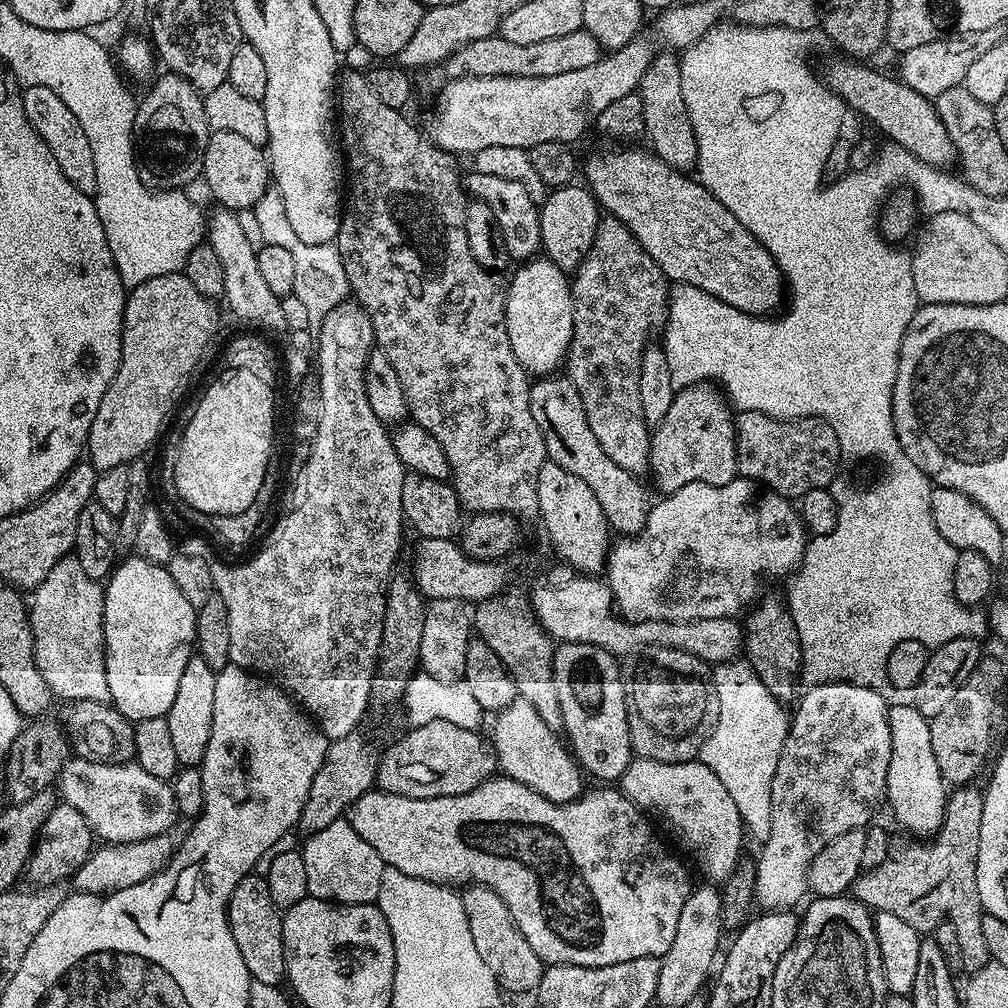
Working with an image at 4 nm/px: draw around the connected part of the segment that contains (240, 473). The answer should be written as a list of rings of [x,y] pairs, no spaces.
[[[228,367],[204,392],[196,404],[184,436],[179,437],[181,454],[176,468],[176,496],[205,517],[234,515],[246,510],[256,499],[272,456],[272,431],[276,428],[276,396],[273,385],[261,383],[246,372],[231,373]]]

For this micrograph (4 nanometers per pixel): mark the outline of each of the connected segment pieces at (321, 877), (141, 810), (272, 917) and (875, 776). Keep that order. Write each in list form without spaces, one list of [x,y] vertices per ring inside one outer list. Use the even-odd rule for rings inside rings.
[[[351,819],[330,822],[326,830],[318,830],[318,834],[307,837],[303,844],[309,896],[329,900],[332,904],[375,904],[386,865],[378,850],[354,830]]]
[[[69,759],[58,777],[59,788],[59,799],[74,806],[90,822],[93,833],[109,845],[171,833],[172,823],[178,820],[173,785],[154,778],[154,774],[146,774],[135,762],[99,764],[97,760]]]
[[[249,874],[242,878],[242,882],[238,882],[238,886],[234,886],[234,894],[230,894],[228,903],[228,925],[248,975],[269,986],[283,985],[288,971],[282,938],[282,912],[274,906],[274,898],[270,898],[270,886],[264,881],[263,875]]]
[[[814,684],[807,689],[808,693],[799,697],[795,705],[796,713],[793,711],[788,726],[788,737],[782,746],[782,754],[778,758],[778,770],[774,770],[774,782],[772,783],[772,813],[770,814],[770,838],[763,841],[760,857],[754,860],[757,872],[755,903],[761,904],[764,910],[792,910],[796,903],[803,898],[804,892],[809,891],[808,871],[810,862],[822,854],[822,850],[830,842],[834,842],[842,834],[846,834],[855,828],[864,828],[869,823],[868,819],[876,812],[876,807],[882,804],[886,796],[886,770],[890,766],[890,726],[888,725],[888,710],[890,707],[885,693],[875,692],[866,686],[857,684]]]

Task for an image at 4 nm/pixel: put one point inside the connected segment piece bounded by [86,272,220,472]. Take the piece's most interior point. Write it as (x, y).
(168, 324)

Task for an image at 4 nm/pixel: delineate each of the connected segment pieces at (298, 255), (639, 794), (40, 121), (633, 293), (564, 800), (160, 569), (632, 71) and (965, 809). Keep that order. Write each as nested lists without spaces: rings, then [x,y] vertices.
[[[275,186],[269,187],[267,192],[258,198],[254,209],[254,223],[264,244],[283,246],[294,257],[294,286],[292,295],[298,297],[306,306],[309,321],[324,320],[340,304],[349,299],[350,289],[346,278],[346,266],[342,266],[342,258],[338,254],[335,243],[311,244],[302,242],[286,219],[286,206],[282,206],[282,198]]]
[[[636,756],[626,766],[618,787],[625,798],[634,801],[645,813],[661,816],[680,835],[681,842],[696,852],[696,860],[709,881],[725,881],[741,863],[740,851],[746,841],[744,820],[726,786],[718,782],[718,774],[699,759],[656,762]]]
[[[30,86],[22,92],[22,106],[26,118],[30,118],[30,126],[50,146],[50,154],[58,161],[58,170],[66,174],[66,178],[78,190],[89,194],[95,193],[98,174],[94,171],[94,154],[90,151],[90,142],[82,130],[82,122],[70,114],[63,96],[54,94],[54,90],[46,90],[46,86]]]
[[[604,214],[598,222],[594,242],[586,258],[576,267],[570,283],[574,326],[566,357],[566,375],[578,390],[578,398],[582,398],[586,422],[590,422],[594,438],[598,438],[598,446],[602,446],[611,460],[622,466],[622,470],[630,470],[635,476],[643,477],[649,471],[652,438],[650,426],[642,414],[642,401],[638,398],[638,378],[642,374],[642,354],[650,343],[648,335],[652,328],[663,329],[668,322],[670,281],[658,262],[642,250],[629,228],[618,222],[618,218]]]
[[[518,698],[495,713],[494,720],[496,729],[492,732],[490,743],[496,750],[498,768],[503,775],[530,786],[530,790],[555,804],[568,804],[580,797],[586,788],[585,773],[557,729],[546,726],[546,722],[542,722],[542,714],[538,714],[530,702]]]
[[[135,554],[117,563],[103,589],[104,661],[112,707],[133,722],[167,716],[170,706],[174,706],[174,694],[178,694],[182,670],[186,670],[186,662],[190,662],[197,647],[196,609],[186,602],[182,590],[174,586],[174,578],[170,578],[165,565],[146,562]]]
[[[647,34],[635,36],[626,46],[601,55],[594,66],[582,70],[570,70],[566,74],[550,74],[550,78],[541,76],[461,76],[449,79],[448,85],[440,92],[436,100],[436,113],[426,128],[427,139],[444,152],[474,154],[490,146],[518,146],[525,150],[538,146],[538,142],[576,142],[587,128],[596,123],[598,114],[625,94],[637,91],[642,82],[642,74],[650,66],[654,55],[652,40]]]
[[[960,786],[955,789],[948,797],[948,804],[944,807],[944,825],[936,831],[936,835],[928,839],[913,838],[908,834],[893,835],[888,842],[886,850],[886,858],[882,858],[882,866],[870,868],[861,871],[856,877],[856,881],[851,886],[850,892],[860,903],[865,904],[868,909],[876,912],[885,912],[886,914],[895,914],[897,918],[902,918],[902,922],[913,922],[914,914],[912,914],[912,900],[929,900],[932,904],[944,904],[943,915],[947,920],[954,924],[954,929],[958,932],[959,945],[964,955],[964,967],[969,973],[977,972],[982,966],[986,966],[990,962],[988,951],[986,950],[986,938],[982,938],[982,918],[986,915],[984,908],[980,904],[980,895],[978,894],[978,842],[982,834],[982,806],[984,805],[984,793],[976,786]]]

